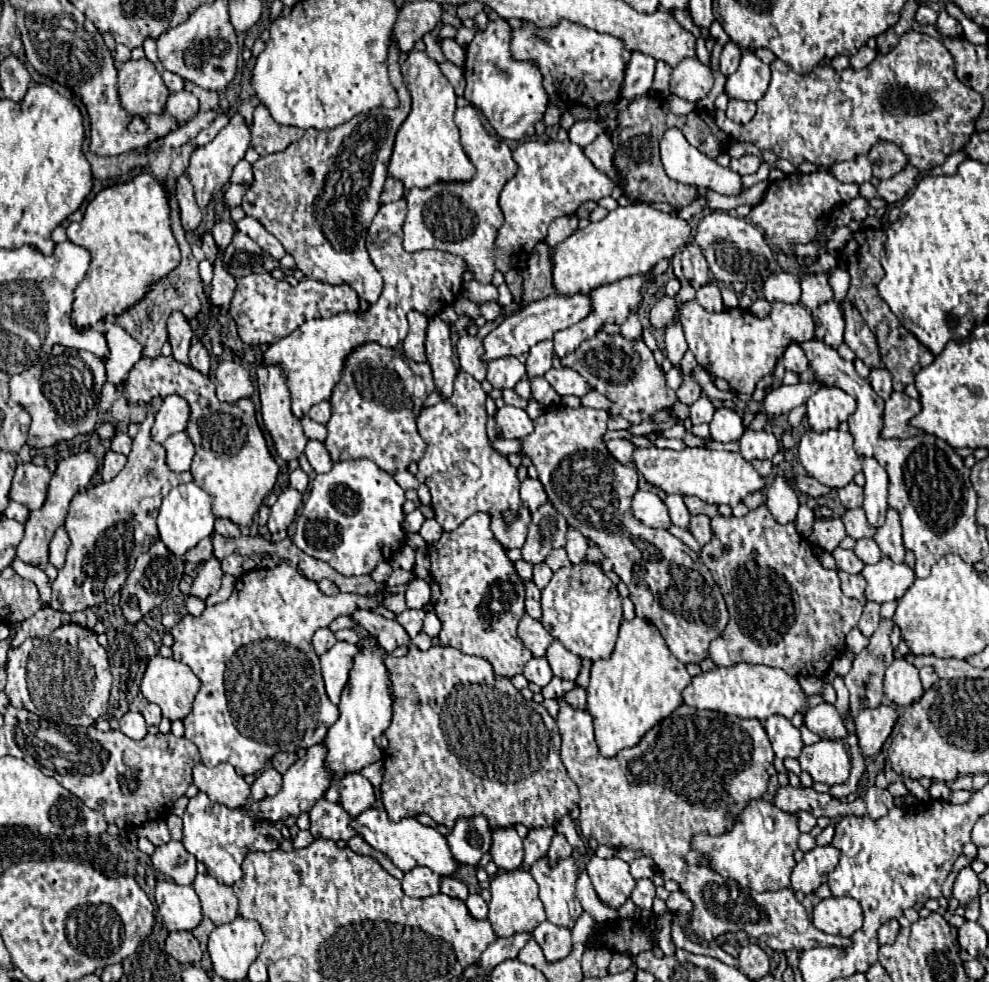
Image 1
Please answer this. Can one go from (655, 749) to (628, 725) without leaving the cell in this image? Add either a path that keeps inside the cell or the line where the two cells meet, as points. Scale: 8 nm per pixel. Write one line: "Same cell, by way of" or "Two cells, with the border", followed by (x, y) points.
Two cells, with the border (603, 756), (612, 758), (621, 750), (636, 746), (651, 728), (654, 728), (657, 724), (663, 724), (664, 719), (673, 712)

